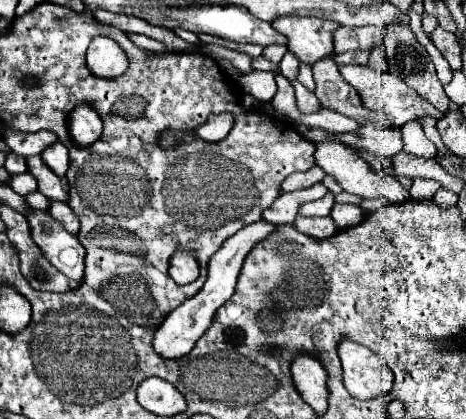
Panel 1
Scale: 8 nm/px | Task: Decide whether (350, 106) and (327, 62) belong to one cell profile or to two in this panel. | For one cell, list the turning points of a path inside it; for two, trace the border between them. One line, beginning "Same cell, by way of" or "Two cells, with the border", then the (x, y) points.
Same cell, by way of (338, 103), (335, 83)

